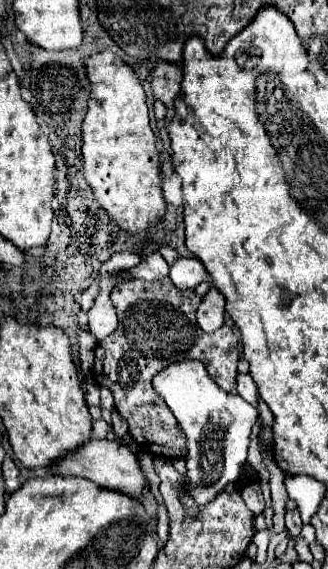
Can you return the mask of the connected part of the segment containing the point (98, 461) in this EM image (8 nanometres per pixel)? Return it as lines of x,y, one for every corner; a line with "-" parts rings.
91,439
73,455
67,455
65,459
61,459
57,467
53,467
53,471
59,475
75,475
75,477
89,479
105,489
121,491
123,495
129,495
131,499
137,499
137,501
143,499
143,489
149,483
141,469
141,457
131,447
121,445
119,441
109,441
109,439
101,439
101,441

